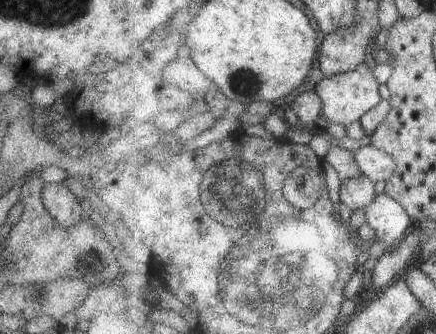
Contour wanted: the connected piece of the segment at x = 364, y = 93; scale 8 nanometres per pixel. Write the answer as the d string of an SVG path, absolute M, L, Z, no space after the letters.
M365 61L355 70L327 77L318 84L318 93L325 103L324 115L329 122L335 122L345 127L361 121L365 114L381 104L381 82L373 69L372 61Z

